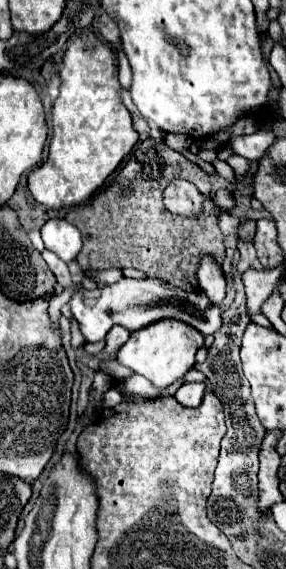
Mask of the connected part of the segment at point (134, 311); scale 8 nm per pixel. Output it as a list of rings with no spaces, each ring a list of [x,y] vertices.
[[[121,278],[115,284],[101,286],[95,290],[81,288],[71,296],[69,308],[71,308],[71,314],[77,320],[79,330],[87,342],[103,340],[115,324],[125,326],[127,330],[135,332],[135,330],[141,330],[141,328],[145,328],[153,322],[165,320],[165,318],[181,320],[193,328],[197,328],[203,336],[215,334],[217,328],[221,328],[219,308],[215,304],[211,304],[203,292],[185,292],[185,290],[175,288],[169,282],[163,282],[157,278],[147,278],[147,280]]]

